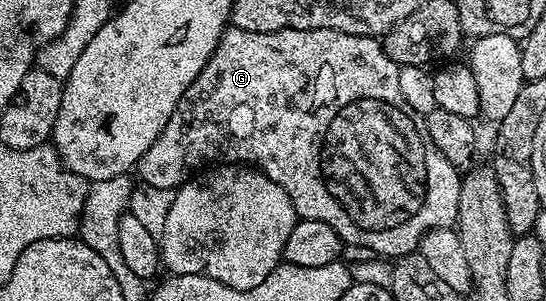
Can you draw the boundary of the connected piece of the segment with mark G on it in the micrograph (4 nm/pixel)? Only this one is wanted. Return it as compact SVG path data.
M227 28L220 43L212 51L208 63L204 63L204 71L200 71L192 87L188 87L188 91L180 95L180 103L176 103L172 119L164 123L164 131L160 131L156 143L152 143L152 147L148 147L148 151L144 151L138 161L137 180L143 186L177 190L179 185L207 167L241 163L262 170L268 175L268 179L272 179L272 183L280 183L280 187L288 191L288 199L292 199L292 207L298 212L299 218L328 223L328 227L332 227L332 231L340 235L343 246L355 245L358 249L367 249L367 254L385 259L397 259L413 253L425 233L433 229L451 228L457 222L462 177L459 166L448 163L448 159L444 159L444 155L436 151L436 143L432 143L432 135L428 135L425 116L413 109L408 104L408 99L404 99L404 94L400 91L399 68L395 61L388 59L388 55L382 50L382 41L376 37L348 35L335 29L285 29L261 33Z

